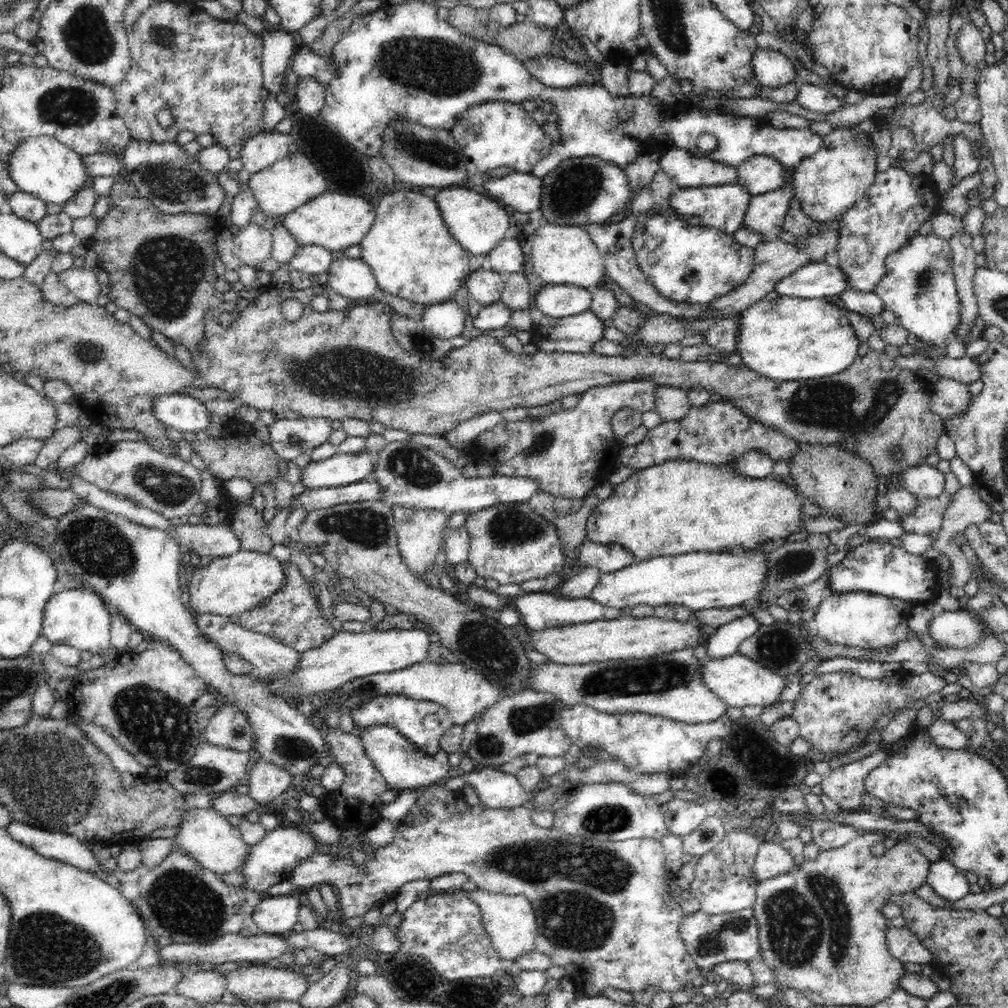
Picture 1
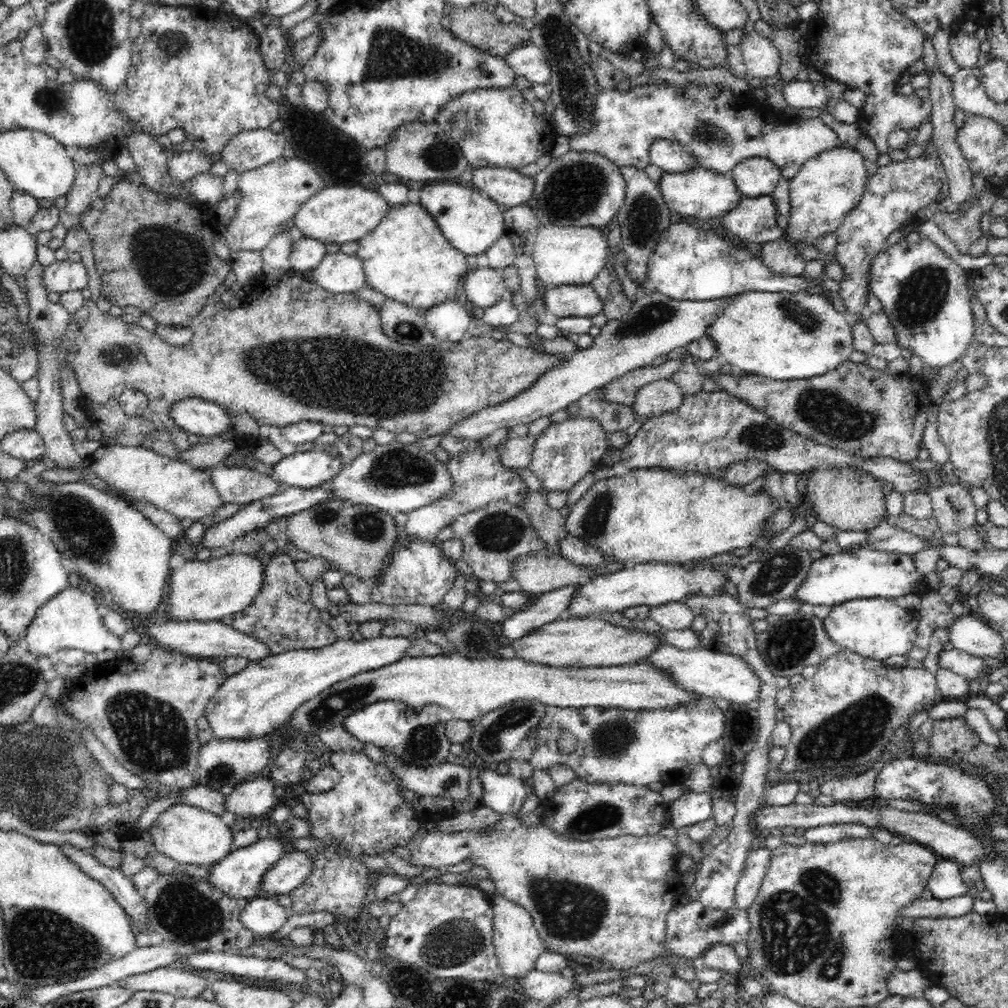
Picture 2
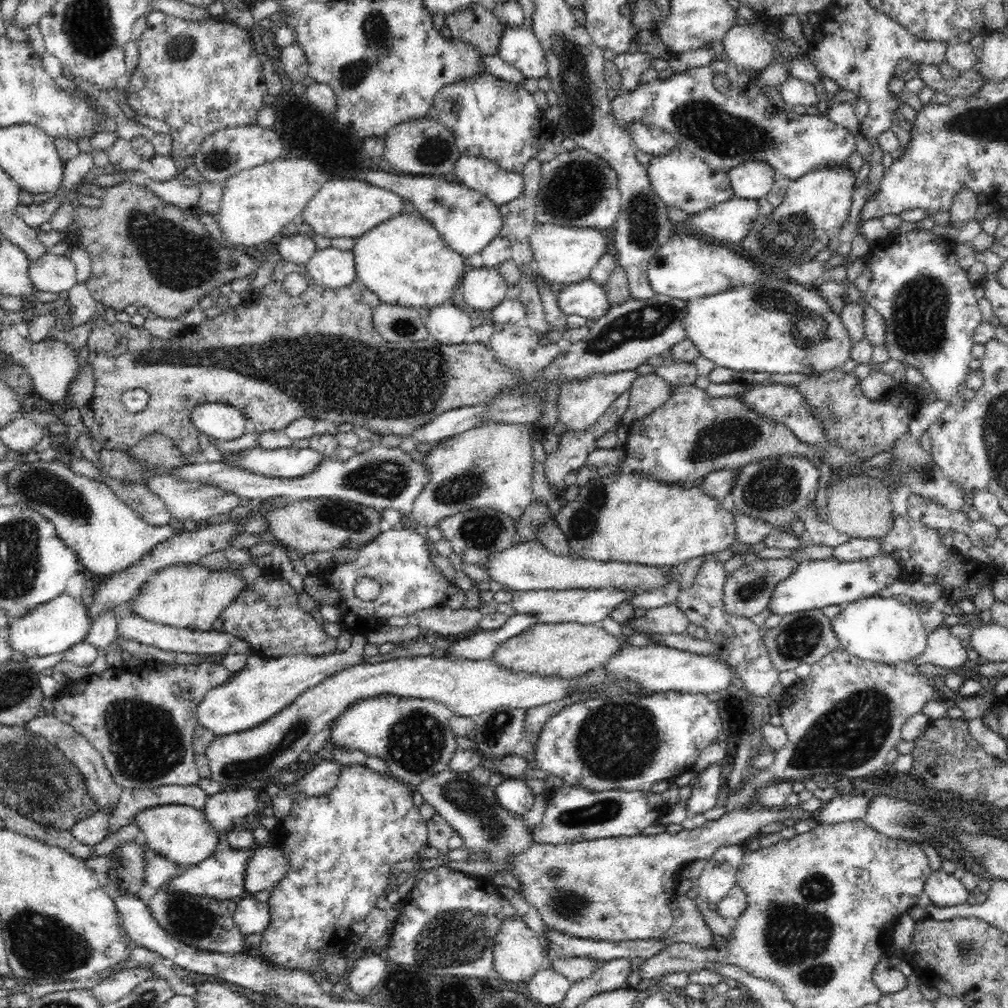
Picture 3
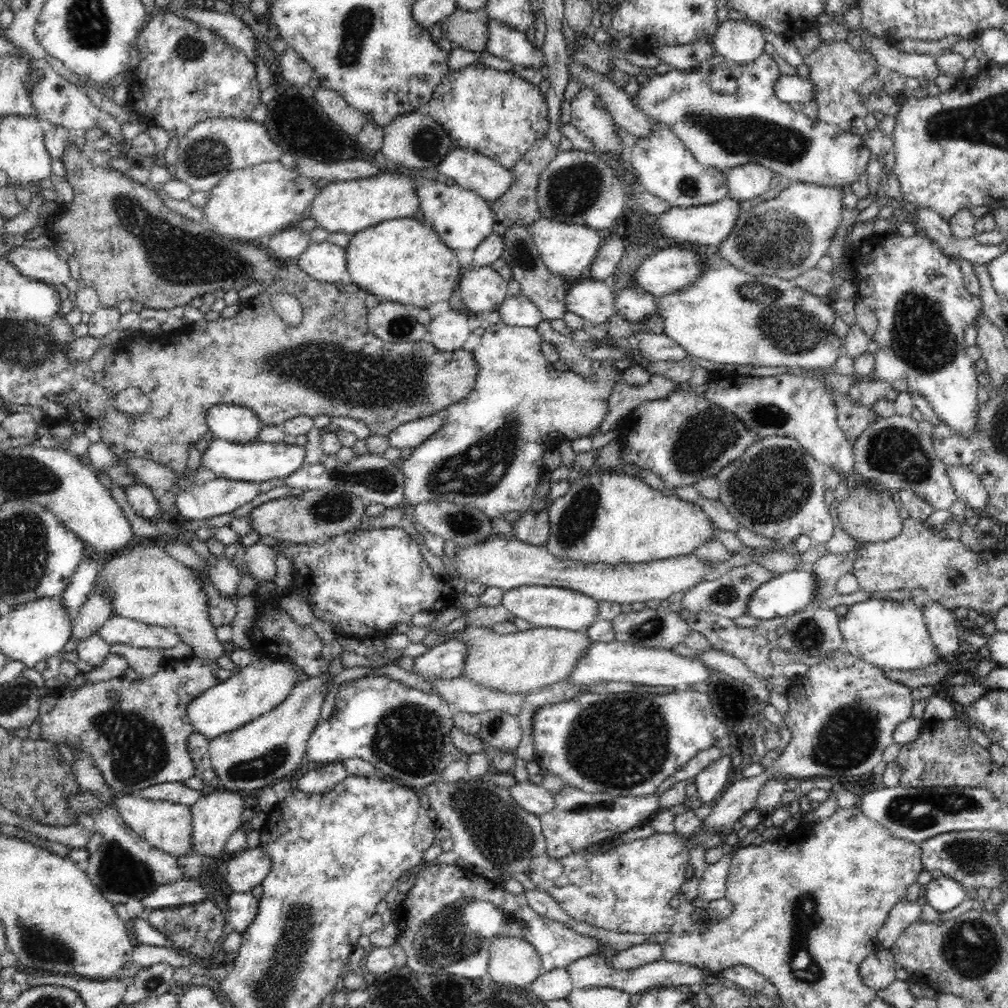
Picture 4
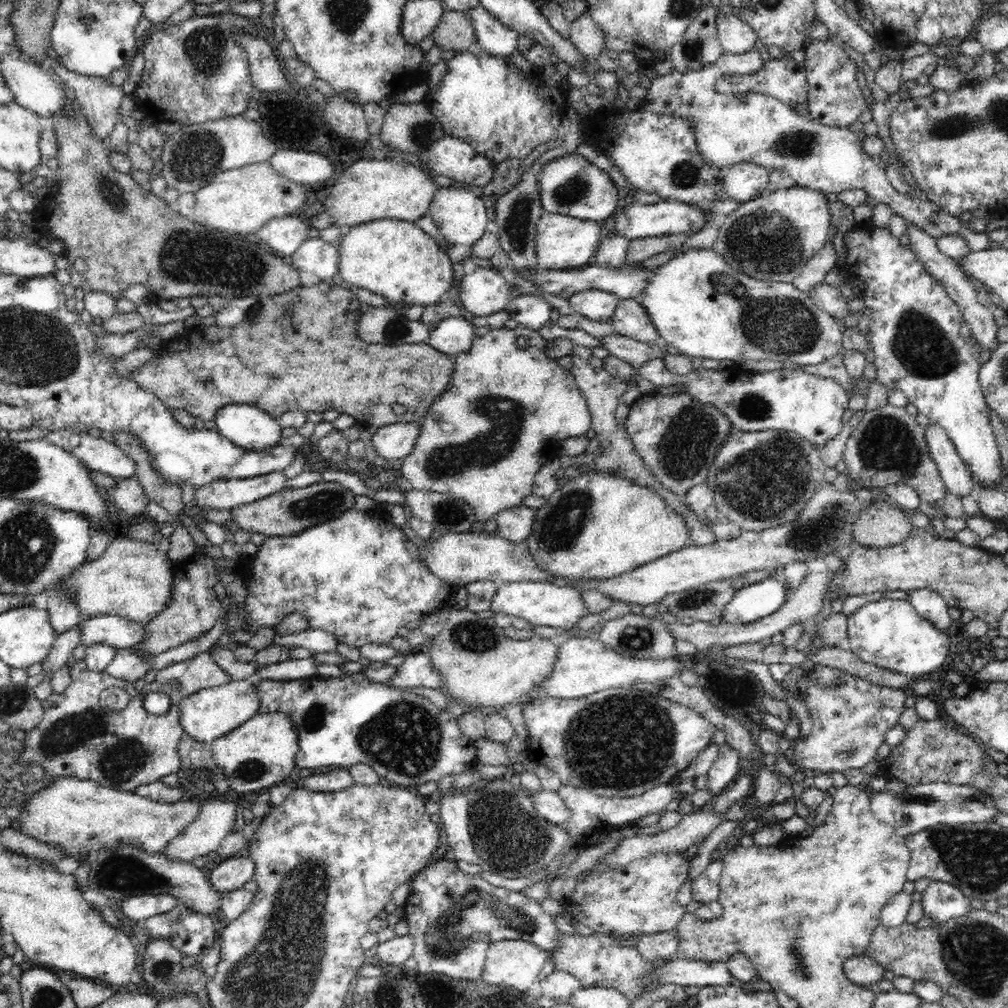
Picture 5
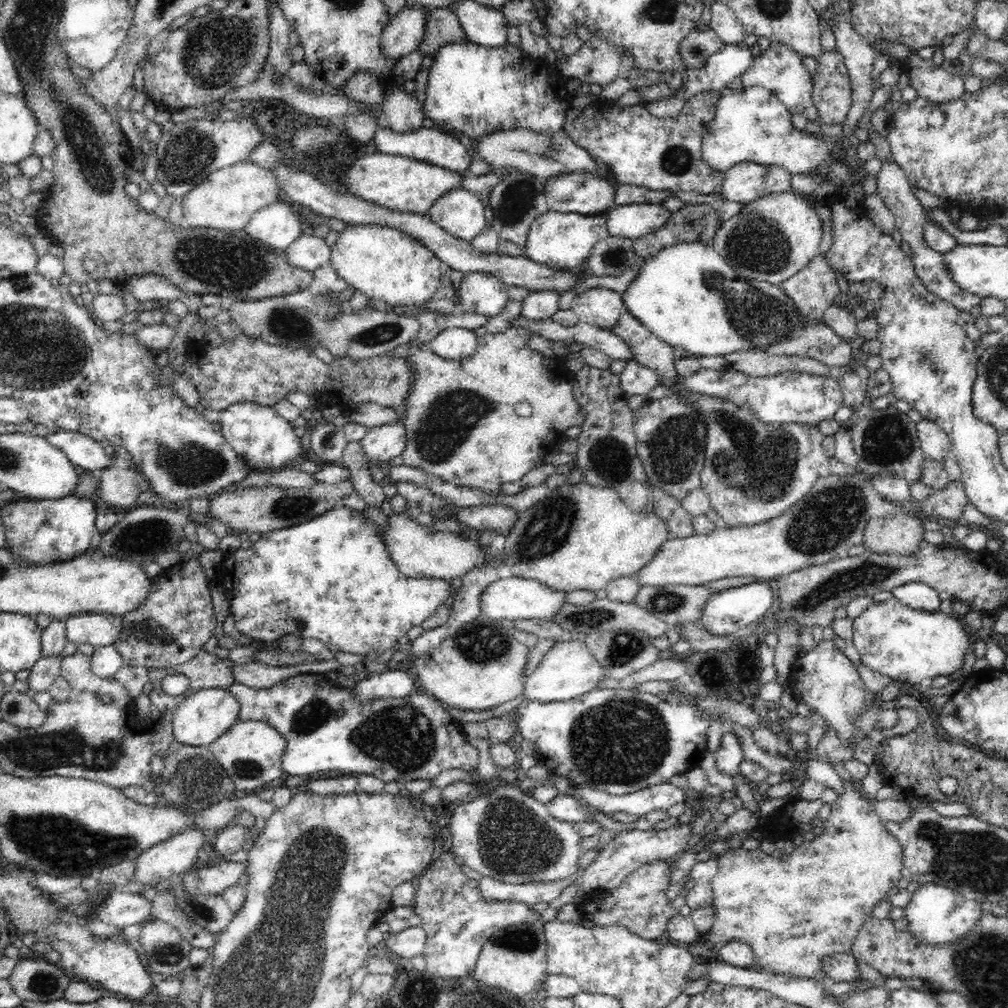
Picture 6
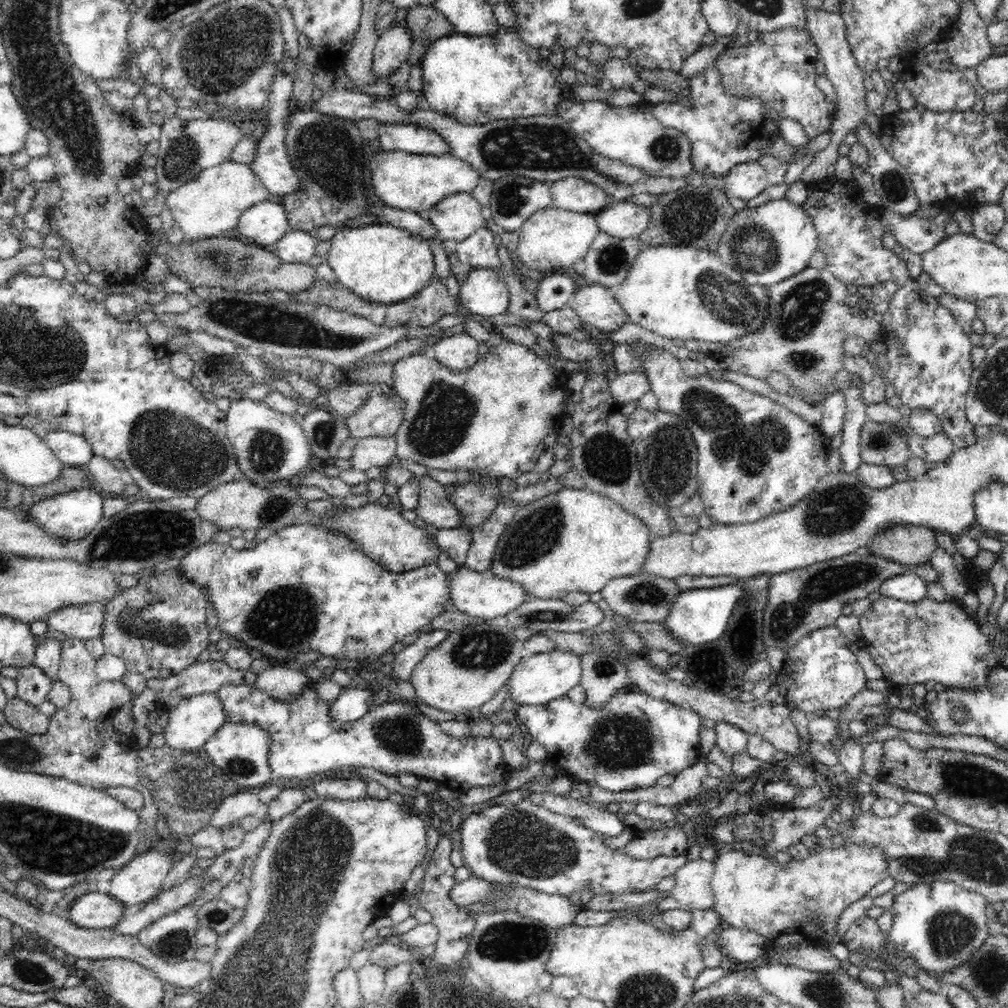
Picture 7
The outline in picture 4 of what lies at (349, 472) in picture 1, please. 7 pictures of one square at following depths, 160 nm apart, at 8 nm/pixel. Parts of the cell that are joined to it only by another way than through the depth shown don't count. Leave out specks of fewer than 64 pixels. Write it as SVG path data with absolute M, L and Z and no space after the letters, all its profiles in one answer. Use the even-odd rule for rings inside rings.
M216 437L208 442L201 462L215 474L215 478L261 483L271 478L286 478L303 465L305 448L299 445L256 441L254 443L233 443Z

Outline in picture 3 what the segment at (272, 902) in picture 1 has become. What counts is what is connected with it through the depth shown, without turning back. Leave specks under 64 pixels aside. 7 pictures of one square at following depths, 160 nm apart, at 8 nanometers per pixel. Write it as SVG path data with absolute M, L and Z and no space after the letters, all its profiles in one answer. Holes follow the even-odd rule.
M244 894L237 903L233 921L235 925L247 936L260 934L268 923L271 916L267 903L258 901L254 895Z

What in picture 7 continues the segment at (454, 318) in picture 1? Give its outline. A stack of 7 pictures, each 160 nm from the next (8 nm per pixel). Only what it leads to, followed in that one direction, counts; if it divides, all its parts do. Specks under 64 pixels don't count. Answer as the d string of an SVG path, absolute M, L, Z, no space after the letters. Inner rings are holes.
M458 333L440 339L432 347L432 357L450 371L463 372L478 362L479 342L468 333Z

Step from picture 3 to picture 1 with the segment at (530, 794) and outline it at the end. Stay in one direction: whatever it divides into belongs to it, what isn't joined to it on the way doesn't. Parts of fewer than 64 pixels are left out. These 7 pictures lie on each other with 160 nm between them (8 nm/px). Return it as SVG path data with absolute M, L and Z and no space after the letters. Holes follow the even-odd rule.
M484 767L464 773L464 784L476 790L479 801L488 808L510 809L527 805L530 796L516 775L506 774L500 768Z

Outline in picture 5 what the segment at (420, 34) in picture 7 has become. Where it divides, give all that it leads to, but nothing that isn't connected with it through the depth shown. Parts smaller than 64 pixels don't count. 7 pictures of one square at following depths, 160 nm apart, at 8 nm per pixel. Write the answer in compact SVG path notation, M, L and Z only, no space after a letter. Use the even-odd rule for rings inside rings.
M445 9L436 28L430 33L433 46L443 51L474 49L477 38L467 11Z

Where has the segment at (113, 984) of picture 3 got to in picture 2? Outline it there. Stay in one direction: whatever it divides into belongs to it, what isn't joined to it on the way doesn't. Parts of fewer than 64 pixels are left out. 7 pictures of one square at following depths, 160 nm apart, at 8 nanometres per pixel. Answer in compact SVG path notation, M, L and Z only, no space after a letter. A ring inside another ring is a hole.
M172 966L160 967L156 970L137 974L123 978L121 981L117 981L117 986L127 988L132 992L138 992L141 990L153 990L153 991L164 991L174 995L175 997L182 998L198 998L200 993L210 988L210 980L200 975L196 975L192 969L181 970L180 968L174 969Z

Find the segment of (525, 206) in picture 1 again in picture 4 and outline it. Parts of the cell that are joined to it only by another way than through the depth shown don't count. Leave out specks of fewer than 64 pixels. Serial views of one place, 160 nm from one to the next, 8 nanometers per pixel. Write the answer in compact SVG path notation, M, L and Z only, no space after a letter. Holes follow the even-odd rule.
M453 148L439 164L438 173L454 178L456 185L473 190L492 202L514 186L514 174L498 162L466 149Z

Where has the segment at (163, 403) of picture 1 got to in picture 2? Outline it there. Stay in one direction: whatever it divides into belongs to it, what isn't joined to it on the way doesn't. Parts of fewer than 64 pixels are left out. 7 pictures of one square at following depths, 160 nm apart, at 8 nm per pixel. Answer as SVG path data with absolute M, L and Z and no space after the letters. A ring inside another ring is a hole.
M184 398L174 402L168 414L177 428L206 440L220 436L233 424L233 416L227 408L202 398Z

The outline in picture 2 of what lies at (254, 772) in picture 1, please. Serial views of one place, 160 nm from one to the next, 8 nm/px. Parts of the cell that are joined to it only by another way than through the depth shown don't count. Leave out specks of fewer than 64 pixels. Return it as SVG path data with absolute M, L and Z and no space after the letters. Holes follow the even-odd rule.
M266 772L235 786L234 791L225 796L224 817L231 821L264 815L267 819L274 806L281 802L274 795L275 785Z

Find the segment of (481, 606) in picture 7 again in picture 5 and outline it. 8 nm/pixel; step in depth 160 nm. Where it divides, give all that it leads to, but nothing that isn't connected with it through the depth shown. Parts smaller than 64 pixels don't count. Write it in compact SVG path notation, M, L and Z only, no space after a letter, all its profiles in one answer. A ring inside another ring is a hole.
M508 582L498 585L491 611L525 619L533 626L553 626L567 631L588 614L579 589L553 582Z

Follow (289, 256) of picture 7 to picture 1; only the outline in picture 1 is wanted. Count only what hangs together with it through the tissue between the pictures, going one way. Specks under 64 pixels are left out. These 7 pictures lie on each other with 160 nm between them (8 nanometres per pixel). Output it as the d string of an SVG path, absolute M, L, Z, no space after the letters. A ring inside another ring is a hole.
M343 256L333 259L327 273L326 285L336 294L349 298L351 303L372 300L379 288L371 266L360 258Z

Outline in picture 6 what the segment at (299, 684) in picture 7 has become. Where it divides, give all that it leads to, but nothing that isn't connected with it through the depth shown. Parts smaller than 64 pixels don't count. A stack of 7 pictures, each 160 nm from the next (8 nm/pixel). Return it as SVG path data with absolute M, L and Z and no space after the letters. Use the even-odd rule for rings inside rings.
M334 659L323 662L306 662L294 666L270 666L260 664L255 660L248 663L236 664L230 661L232 675L236 683L240 683L253 689L268 689L286 682L288 678L304 673L322 673L332 670L340 670L343 665Z

